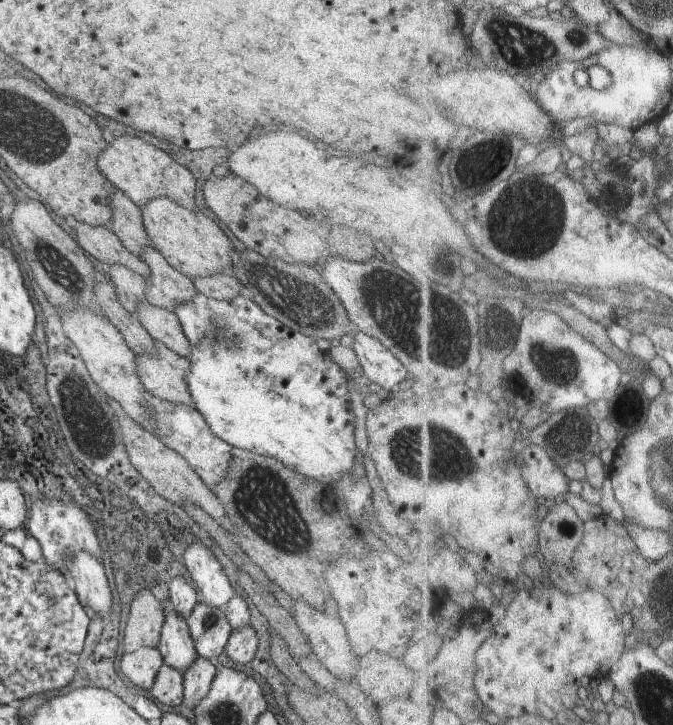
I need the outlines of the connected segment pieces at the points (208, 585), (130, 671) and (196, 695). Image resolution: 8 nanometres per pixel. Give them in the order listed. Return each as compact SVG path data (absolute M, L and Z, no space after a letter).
M194 542L184 552L184 564L190 572L197 589L198 598L216 608L224 608L226 602L236 594L226 576L226 566L212 554L210 544Z
M142 647L122 656L120 667L125 678L138 688L150 690L154 684L158 670L165 662L157 648Z
M198 656L198 660L194 660L192 666L188 666L183 676L183 705L190 708L202 702L202 698L208 694L210 684L217 674L217 664L208 658Z

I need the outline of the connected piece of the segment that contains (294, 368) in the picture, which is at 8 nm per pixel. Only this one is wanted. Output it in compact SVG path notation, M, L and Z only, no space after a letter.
M199 292L192 301L186 302L185 305L179 305L176 315L180 319L186 338L189 338L190 346L194 346L194 352L190 354L189 358L189 374L186 377L188 390L190 390L190 396L194 400L194 407L202 414L206 424L216 436L225 440L233 448L246 449L259 455L277 458L294 473L318 480L325 486L335 485L344 475L344 472L351 473L358 455L358 448L356 448L354 438L354 428L356 426L354 414L350 410L348 374L344 374L340 370L340 366L332 362L327 352L320 351L315 339L302 331L292 330L276 317L266 314L247 293L234 298L234 300L216 301Z

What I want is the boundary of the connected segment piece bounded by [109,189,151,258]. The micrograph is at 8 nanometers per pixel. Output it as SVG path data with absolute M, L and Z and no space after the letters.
M118 189L112 194L111 208L112 222L109 228L134 256L140 258L144 249L151 246L150 238L144 228L141 208Z

